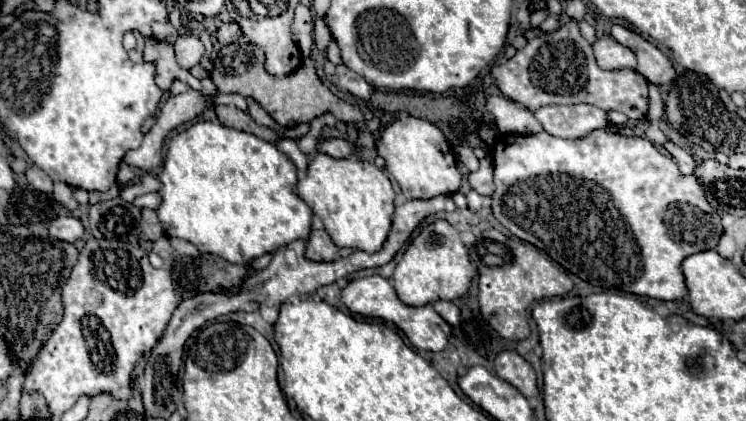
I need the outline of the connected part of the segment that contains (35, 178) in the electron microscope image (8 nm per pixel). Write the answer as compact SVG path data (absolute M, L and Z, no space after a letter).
M28 165L28 169L26 169L26 179L28 179L28 183L34 187L34 189L38 189L38 191L42 191L42 193L52 193L52 181L50 181L50 177L38 167L38 165Z

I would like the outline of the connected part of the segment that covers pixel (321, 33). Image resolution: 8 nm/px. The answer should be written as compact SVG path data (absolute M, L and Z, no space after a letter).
M318 19L318 21L316 21L316 47L318 47L320 51L324 51L330 41L332 41L332 33L330 33L328 25L326 25L322 19Z

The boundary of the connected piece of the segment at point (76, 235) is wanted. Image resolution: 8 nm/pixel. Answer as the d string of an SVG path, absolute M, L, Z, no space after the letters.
M56 217L50 227L48 233L60 241L78 241L84 235L84 227L76 217Z

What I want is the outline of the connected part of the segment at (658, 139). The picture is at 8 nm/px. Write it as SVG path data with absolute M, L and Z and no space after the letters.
M650 123L650 125L646 125L646 137L650 139L650 141L654 141L654 145L662 145L664 141L666 141L666 135L662 133L662 129L656 125L656 123Z

